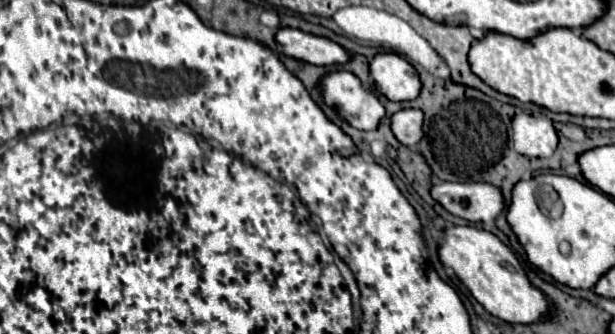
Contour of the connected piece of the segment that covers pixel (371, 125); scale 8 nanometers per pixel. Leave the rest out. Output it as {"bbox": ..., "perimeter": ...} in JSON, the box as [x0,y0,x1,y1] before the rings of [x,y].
{"bbox":[321,71,385,131],"perimeter":[[[337,71],[325,75],[321,81],[323,99],[333,105],[339,115],[355,129],[373,131],[385,117],[385,107],[377,95],[367,91],[363,83],[349,71]]]}

